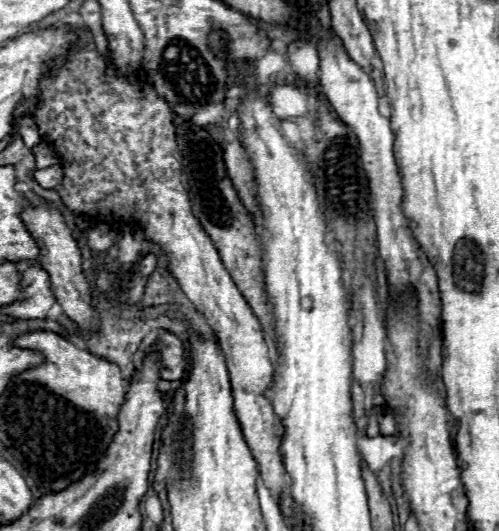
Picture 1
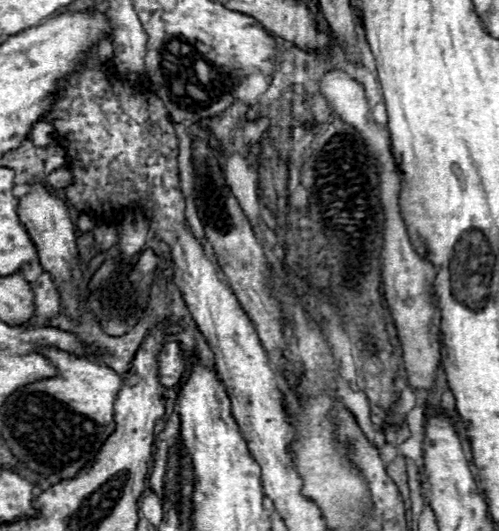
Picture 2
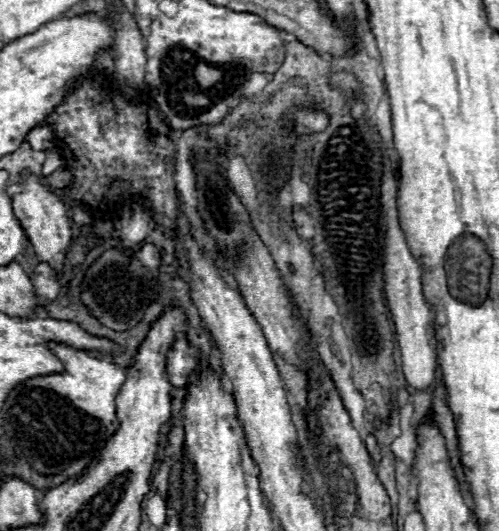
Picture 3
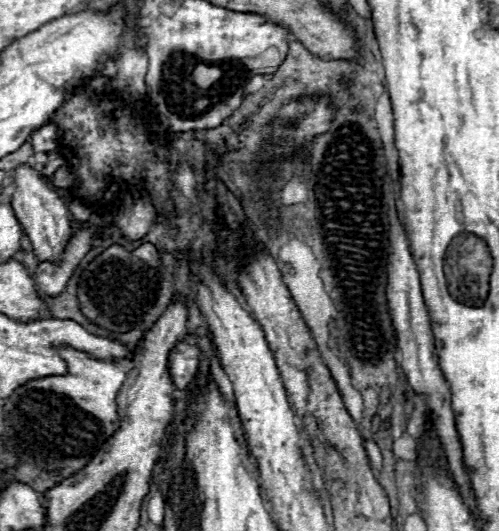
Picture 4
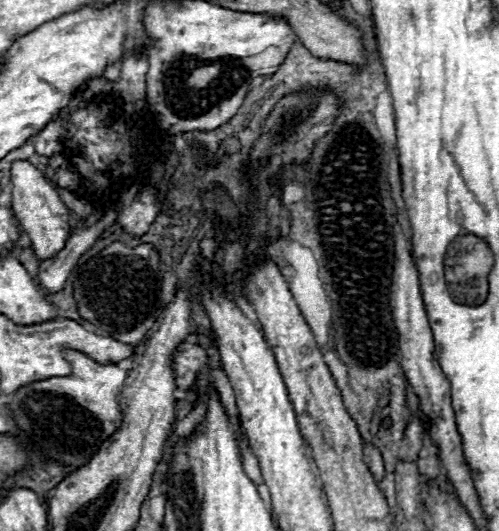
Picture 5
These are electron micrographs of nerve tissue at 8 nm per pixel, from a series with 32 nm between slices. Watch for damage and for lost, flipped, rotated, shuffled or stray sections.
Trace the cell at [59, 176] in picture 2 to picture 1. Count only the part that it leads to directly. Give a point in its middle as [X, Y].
[49, 178]

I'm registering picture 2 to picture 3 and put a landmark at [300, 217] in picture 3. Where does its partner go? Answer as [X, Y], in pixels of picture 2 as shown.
[296, 219]

